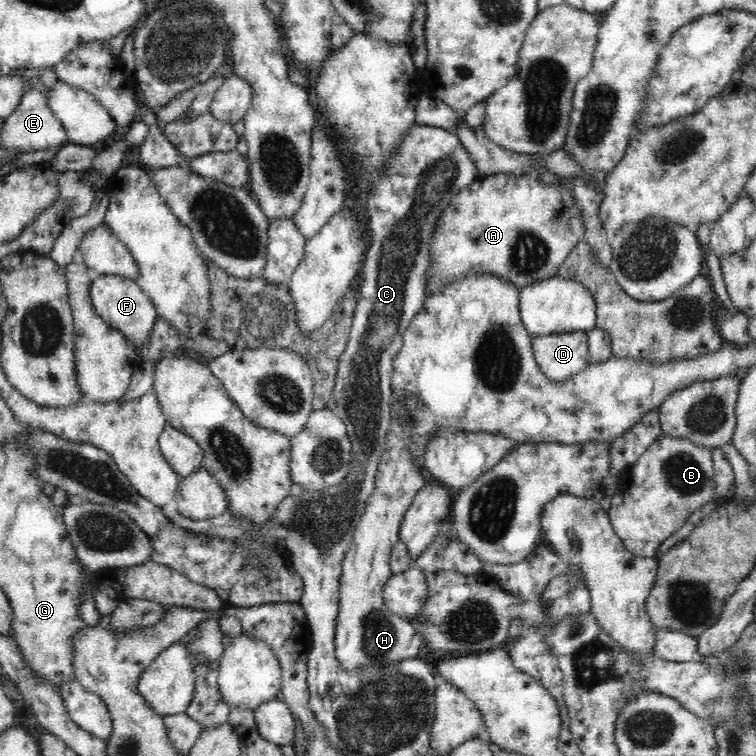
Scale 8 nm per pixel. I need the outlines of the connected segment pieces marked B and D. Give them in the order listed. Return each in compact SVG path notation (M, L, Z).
M662 435L642 454L634 466L628 468L630 476L626 492L619 494L608 511L615 533L621 538L627 551L644 559L655 557L662 542L680 530L694 510L712 500L715 489L712 453L712 448L694 444L685 438Z
M584 331L534 337L533 353L540 370L555 384L582 372L590 362Z

